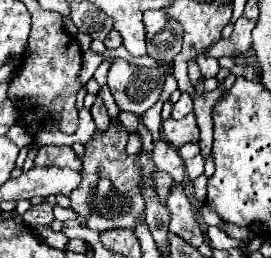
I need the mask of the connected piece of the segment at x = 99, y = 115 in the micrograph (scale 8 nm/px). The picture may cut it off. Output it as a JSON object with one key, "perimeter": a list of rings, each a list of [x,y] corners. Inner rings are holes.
{"perimeter":[[[98,97],[96,99],[96,103],[92,105],[92,117],[94,117],[94,123],[96,123],[96,127],[100,129],[100,131],[104,131],[104,129],[108,129],[108,125],[110,125],[110,117],[108,117],[108,111],[106,111],[106,107],[104,107],[104,101]]]}

